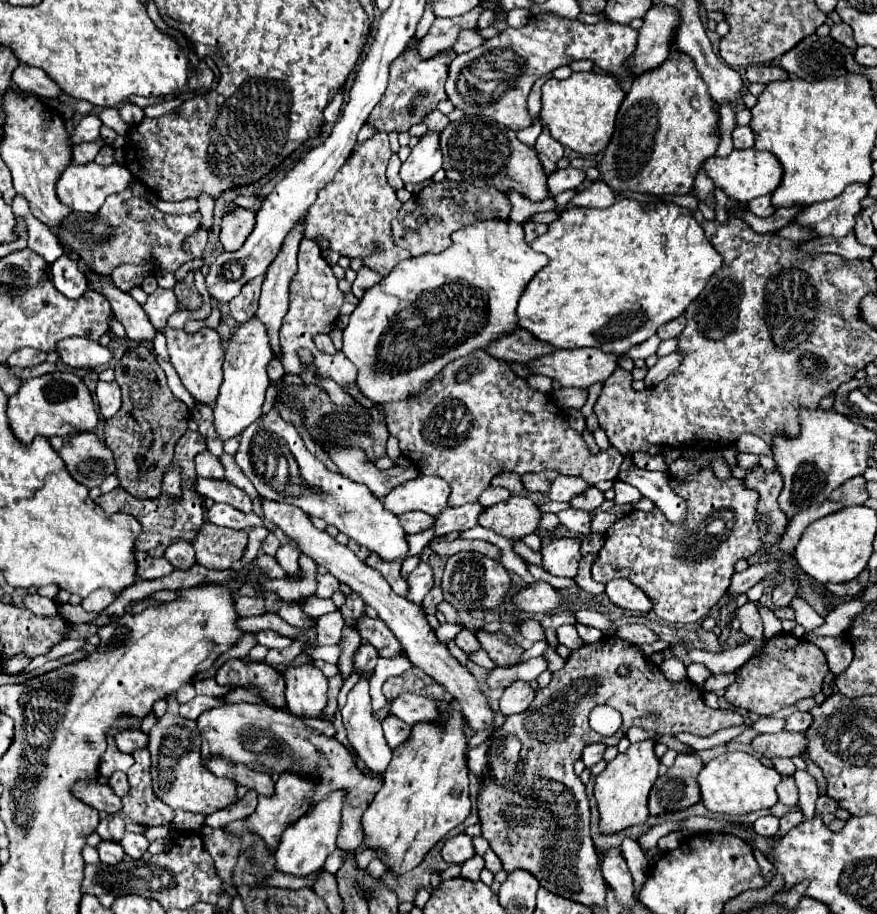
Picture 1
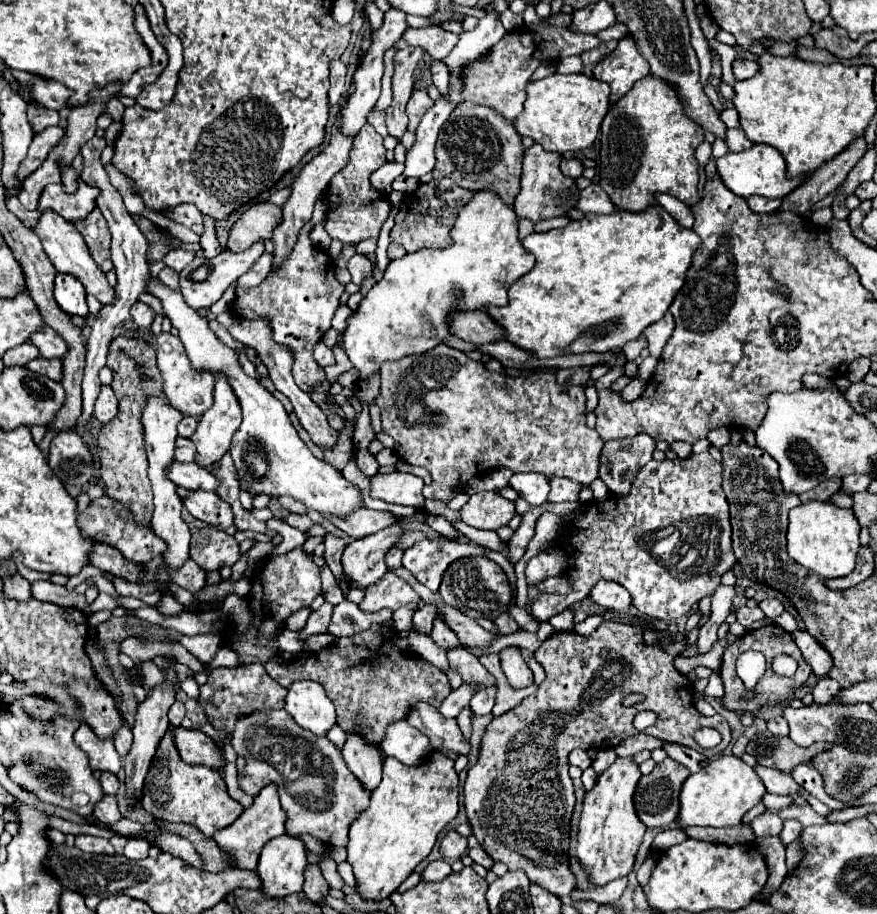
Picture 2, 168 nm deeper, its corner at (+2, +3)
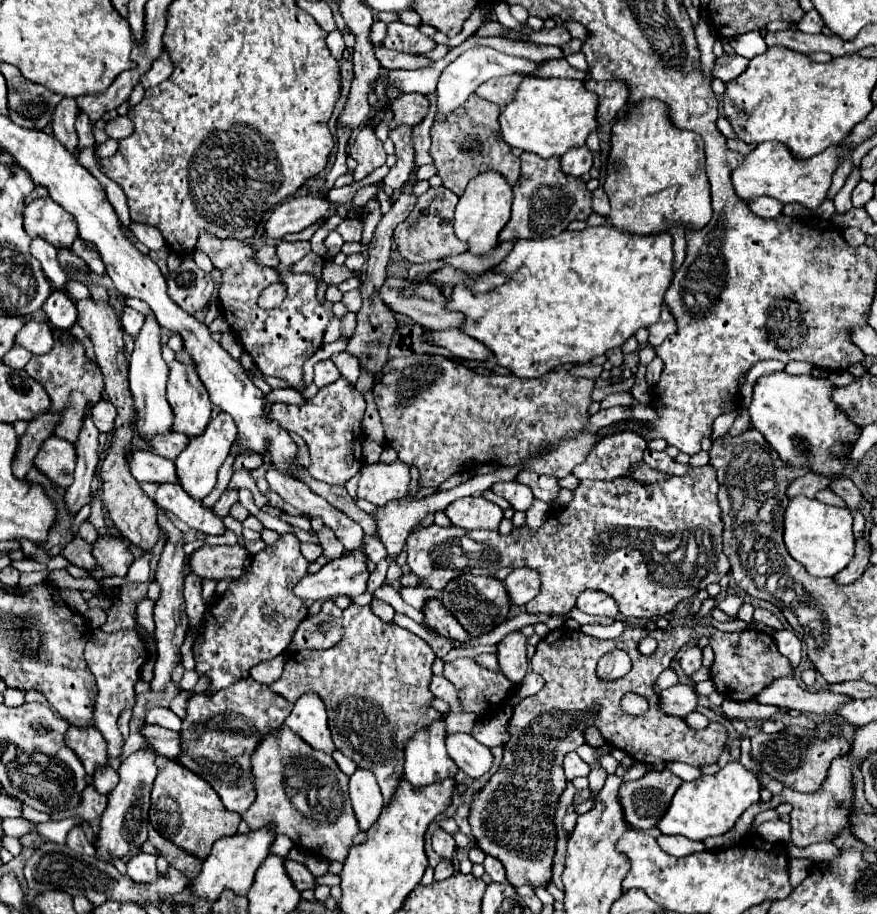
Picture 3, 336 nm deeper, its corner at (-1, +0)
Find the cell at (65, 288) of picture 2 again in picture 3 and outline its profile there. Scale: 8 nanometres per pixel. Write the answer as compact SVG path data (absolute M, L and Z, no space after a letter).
M55 289L53 297L49 297L49 301L45 301L43 305L43 313L49 321L49 325L57 331L65 331L71 329L77 321L77 309L75 309L75 301L69 299L63 291Z

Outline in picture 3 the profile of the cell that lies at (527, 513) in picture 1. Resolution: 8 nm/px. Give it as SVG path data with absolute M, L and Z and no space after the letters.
M463 497L453 501L447 509L445 515L455 527L461 529L491 529L495 531L503 519L503 511L485 501L483 497Z

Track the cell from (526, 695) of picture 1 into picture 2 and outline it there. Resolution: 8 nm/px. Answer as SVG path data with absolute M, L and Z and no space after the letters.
M506 648L506 650L502 650L500 652L500 662L502 662L502 670L506 674L506 680L508 680L508 684L514 690L526 688L526 686L530 686L534 682L532 670L524 662L524 658L522 658L522 654L520 654L518 648Z

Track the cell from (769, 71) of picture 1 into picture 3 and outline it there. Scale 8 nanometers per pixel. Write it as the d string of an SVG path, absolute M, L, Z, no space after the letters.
M735 53L723 55L723 57L715 59L715 67L713 67L711 75L713 75L715 79L721 79L723 83L727 83L727 81L739 77L739 75L747 69L747 65L749 65L749 61L747 61L745 57L739 57L739 55L735 55Z

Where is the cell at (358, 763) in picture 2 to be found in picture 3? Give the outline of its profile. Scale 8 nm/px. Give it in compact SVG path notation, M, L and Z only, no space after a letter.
M357 769L349 779L349 797L353 803L355 819L361 831L369 831L379 819L383 809L383 797L377 789L377 779L365 769Z

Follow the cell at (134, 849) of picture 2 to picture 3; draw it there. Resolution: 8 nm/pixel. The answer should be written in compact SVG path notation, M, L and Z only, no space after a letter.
M137 853L131 857L131 861L127 863L127 875L135 881L135 883L143 883L149 885L153 881L157 881L159 873L155 867L155 855L147 855L147 853Z

